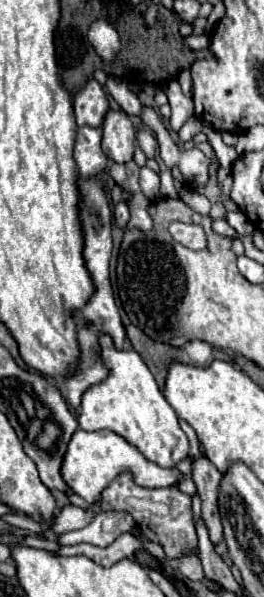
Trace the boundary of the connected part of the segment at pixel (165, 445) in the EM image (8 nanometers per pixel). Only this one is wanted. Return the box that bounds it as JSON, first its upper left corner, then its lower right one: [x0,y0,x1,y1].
[77,335,189,469]

